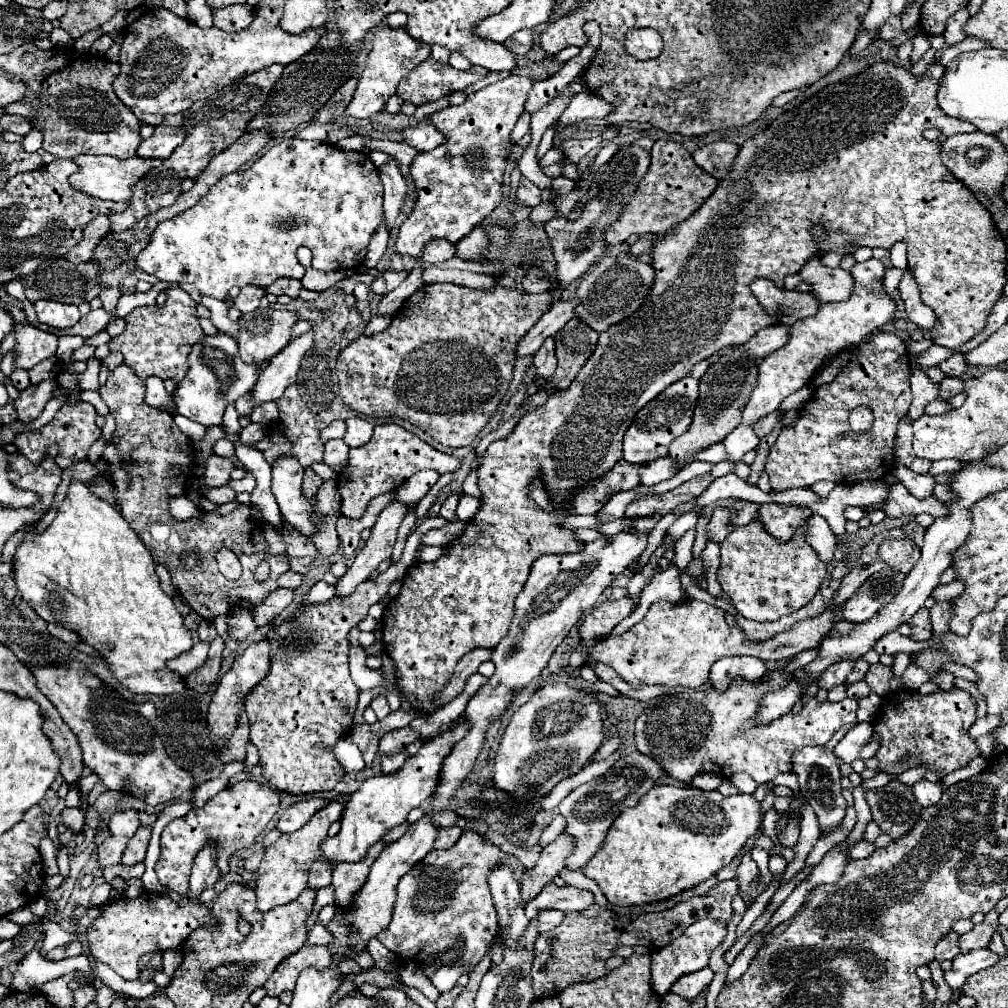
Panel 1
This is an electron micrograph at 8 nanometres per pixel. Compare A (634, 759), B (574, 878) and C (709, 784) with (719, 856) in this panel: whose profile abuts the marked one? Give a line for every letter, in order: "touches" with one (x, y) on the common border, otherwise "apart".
A: touches (614, 821)
B: touches (598, 886)
C: touches (703, 790)

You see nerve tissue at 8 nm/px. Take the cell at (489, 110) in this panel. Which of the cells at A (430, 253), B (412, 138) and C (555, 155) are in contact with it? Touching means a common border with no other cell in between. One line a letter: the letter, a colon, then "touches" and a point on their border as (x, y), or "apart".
A: touches (432, 240)
B: touches (440, 132)
C: apart

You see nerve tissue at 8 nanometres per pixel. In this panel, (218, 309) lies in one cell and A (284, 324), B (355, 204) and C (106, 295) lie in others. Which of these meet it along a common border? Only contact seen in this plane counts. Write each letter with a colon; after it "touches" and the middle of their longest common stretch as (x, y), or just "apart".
A: touches (239, 331)
B: touches (213, 297)
C: apart

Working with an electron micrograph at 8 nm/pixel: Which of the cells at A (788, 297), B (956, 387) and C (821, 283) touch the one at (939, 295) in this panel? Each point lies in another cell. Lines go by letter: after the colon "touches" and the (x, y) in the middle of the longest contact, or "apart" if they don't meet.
A: touches (758, 299)
B: apart
C: touches (807, 262)

